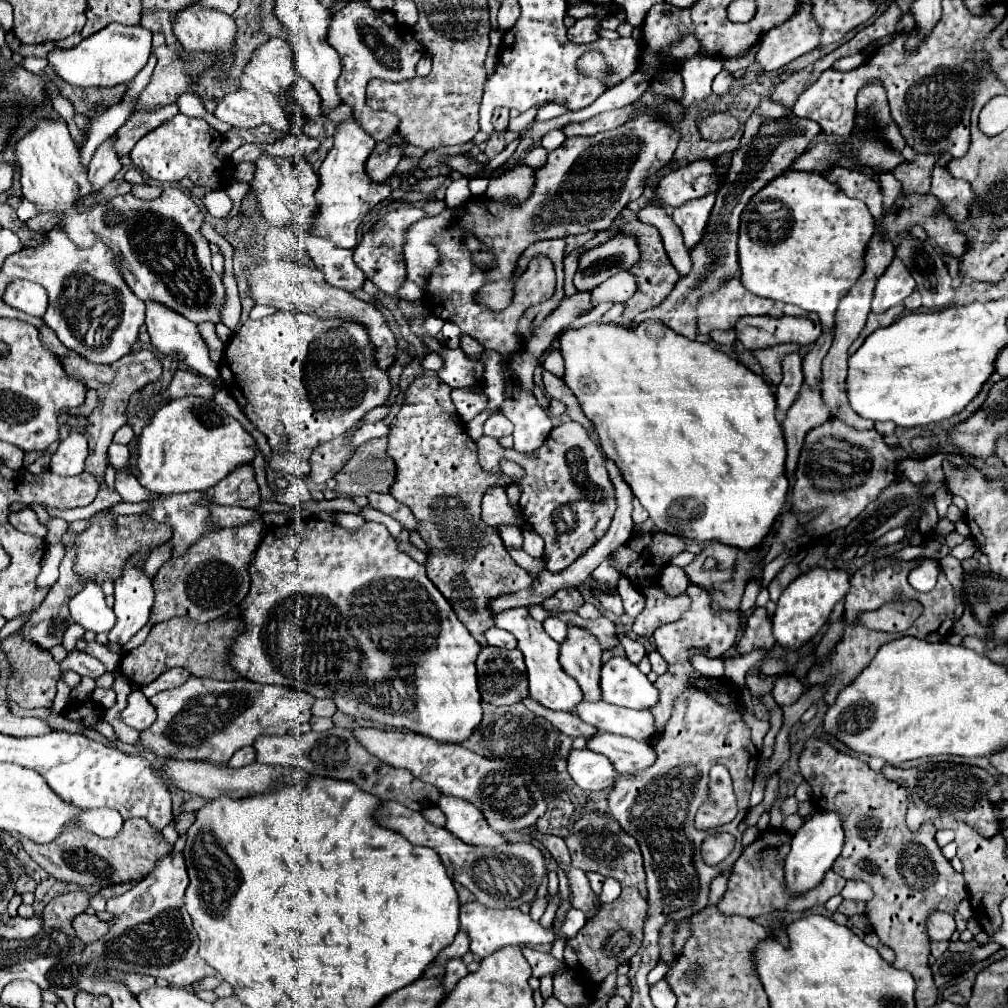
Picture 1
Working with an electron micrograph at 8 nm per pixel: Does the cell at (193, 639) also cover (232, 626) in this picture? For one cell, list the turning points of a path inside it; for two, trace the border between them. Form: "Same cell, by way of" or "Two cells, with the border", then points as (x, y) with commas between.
Same cell, by way of (212, 633)

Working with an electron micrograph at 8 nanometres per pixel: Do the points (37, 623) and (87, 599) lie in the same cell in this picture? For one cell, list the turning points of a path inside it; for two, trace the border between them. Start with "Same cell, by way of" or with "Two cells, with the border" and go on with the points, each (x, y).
Two cells, with the border (74, 623), (70, 614), (70, 609), (68, 608), (68, 602), (77, 593), (80, 593), (80, 590), (84, 587), (84, 584), (86, 584), (86, 582)

